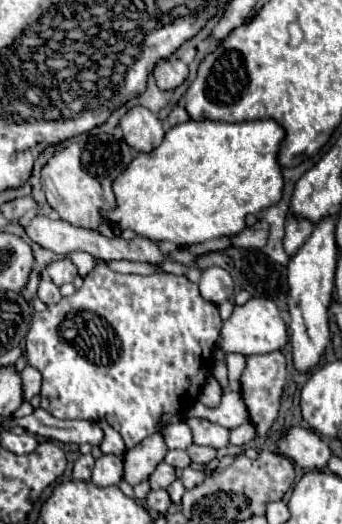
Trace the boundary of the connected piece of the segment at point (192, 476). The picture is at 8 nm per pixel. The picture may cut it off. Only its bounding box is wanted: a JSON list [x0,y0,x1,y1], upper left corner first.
[182,467,206,489]

